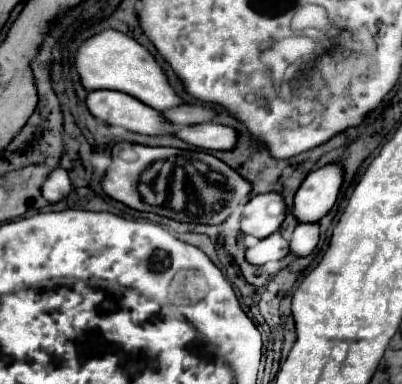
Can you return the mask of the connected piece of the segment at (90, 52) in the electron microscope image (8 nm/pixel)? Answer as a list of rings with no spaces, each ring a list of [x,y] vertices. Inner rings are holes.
[[[102,30],[86,38],[74,56],[74,66],[86,90],[98,90],[98,88],[120,90],[138,98],[140,102],[148,104],[158,112],[182,104],[182,100],[168,86],[168,78],[152,58],[152,54],[144,46],[140,46],[134,38],[118,30]],[[162,100],[170,100],[170,102],[162,102]]]

